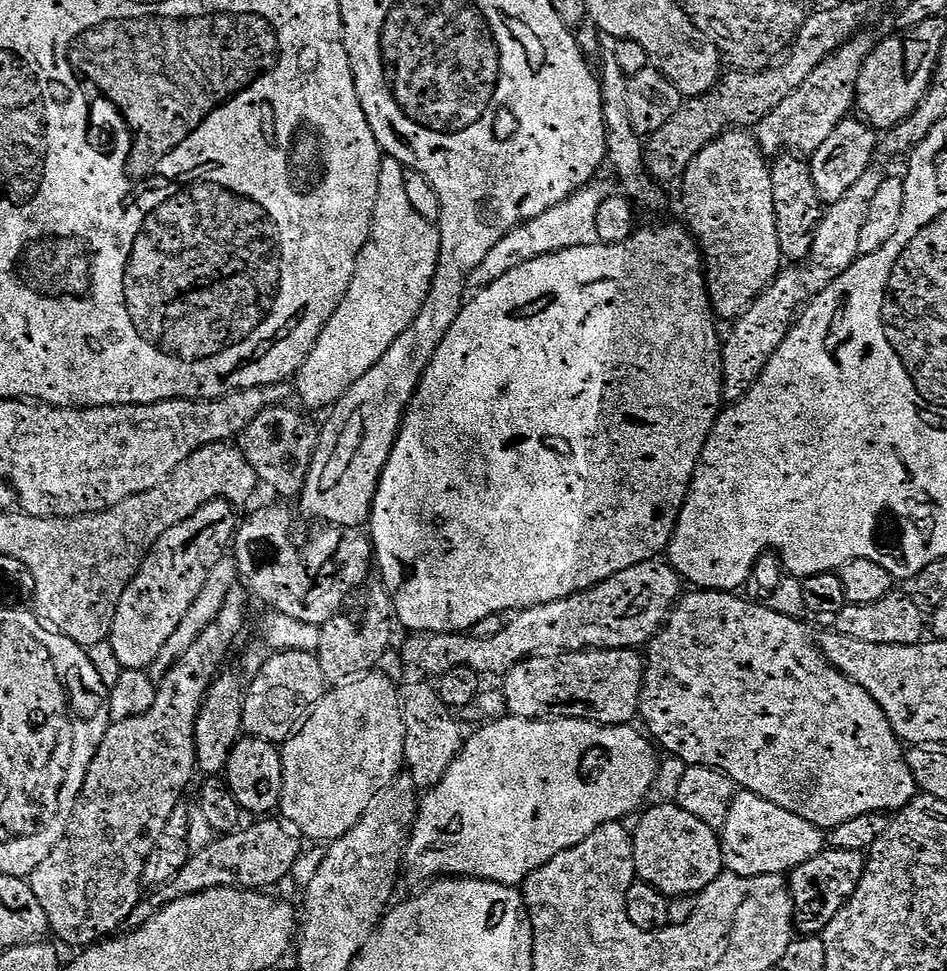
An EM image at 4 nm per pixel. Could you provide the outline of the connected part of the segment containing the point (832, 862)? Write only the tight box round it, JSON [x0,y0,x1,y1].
[790,847,866,934]

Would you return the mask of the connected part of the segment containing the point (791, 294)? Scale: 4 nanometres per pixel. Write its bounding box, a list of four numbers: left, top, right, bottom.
[722,271,806,401]

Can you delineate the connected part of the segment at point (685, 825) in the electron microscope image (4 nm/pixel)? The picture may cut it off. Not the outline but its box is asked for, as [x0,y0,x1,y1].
[632,802,725,898]

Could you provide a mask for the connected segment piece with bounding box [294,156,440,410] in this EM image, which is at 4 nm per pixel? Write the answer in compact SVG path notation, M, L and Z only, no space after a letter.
M384 156L380 161L378 174L378 192L372 211L372 229L364 249L358 254L356 273L330 322L322 330L314 350L306 358L306 362L298 375L294 385L300 391L304 404L308 408L331 409L390 350L390 346L414 322L418 310L422 310L422 302L432 285L432 278L436 273L436 265L440 263L440 234L435 223L416 213L406 194L403 182L404 165L393 156Z

